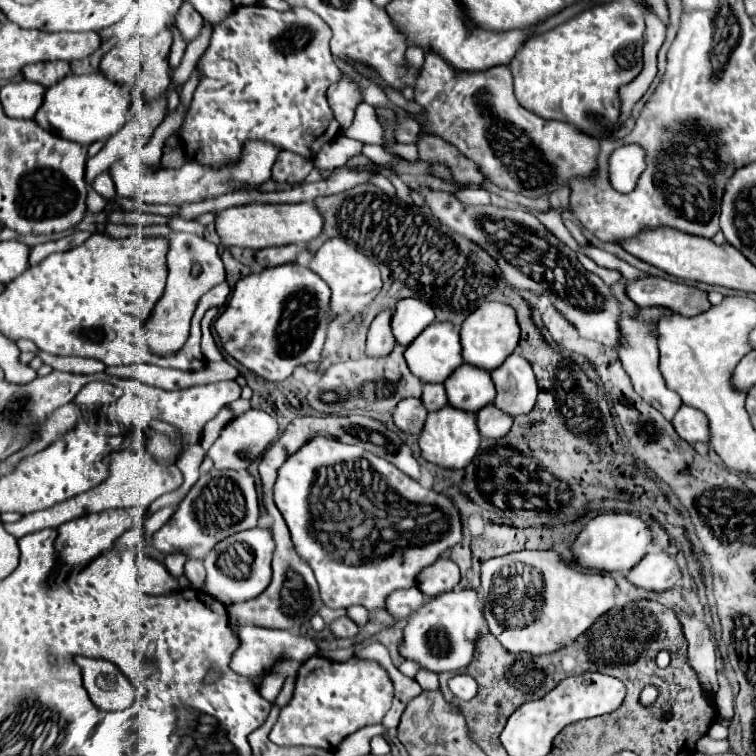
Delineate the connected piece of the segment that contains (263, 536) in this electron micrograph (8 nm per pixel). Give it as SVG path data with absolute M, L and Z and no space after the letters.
M252 528L252 530L238 532L234 536L228 536L226 540L218 542L204 558L206 582L202 590L218 598L226 606L232 602L242 602L258 596L260 592L266 590L266 586L272 580L270 562L272 562L274 548L276 544L272 540L272 532L266 528Z

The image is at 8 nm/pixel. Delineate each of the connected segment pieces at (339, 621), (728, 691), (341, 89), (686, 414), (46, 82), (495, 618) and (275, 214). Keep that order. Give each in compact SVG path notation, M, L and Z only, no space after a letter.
M340 616L330 624L330 630L334 636L338 638L354 638L358 634L358 626L348 618L348 616Z
M718 676L720 680L720 692L716 694L716 708L718 708L718 722L720 720L730 720L734 716L734 706L732 706L732 688L724 676Z
M342 76L340 82L328 88L328 104L334 110L334 116L344 130L352 124L354 110L360 104L360 100L362 100L360 88L350 76Z
M682 406L674 420L672 426L676 428L678 436L684 438L688 444L696 444L696 442L710 442L710 422L706 418L704 412L690 408L690 406Z
M38 62L38 64L30 64L30 66L26 66L22 70L26 80L38 82L44 88L50 88L58 80L66 78L68 72L70 72L70 64L68 62Z
M522 550L500 558L490 558L488 564L482 564L480 598L484 602L484 618L490 634L496 636L496 640L508 652L528 652L532 656L540 656L574 644L580 634L584 634L604 612L614 606L614 578L582 572L568 562L560 562L558 554L550 550Z
M300 202L300 204L244 204L244 206L232 206L222 210L216 220L216 232L220 236L222 246L232 248L250 248L250 250L262 250L270 246L284 246L294 242L310 242L314 240L322 230L322 216L318 208L312 202Z

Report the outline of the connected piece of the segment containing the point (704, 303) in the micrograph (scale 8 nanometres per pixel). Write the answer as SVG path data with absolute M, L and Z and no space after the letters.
M650 276L644 280L626 282L626 294L638 308L658 304L658 306L674 308L674 312L682 316L694 316L710 308L710 302L706 300L704 290L678 284L678 282L670 282L664 278Z

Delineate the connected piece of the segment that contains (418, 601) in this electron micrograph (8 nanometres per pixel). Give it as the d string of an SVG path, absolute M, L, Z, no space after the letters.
M412 586L408 590L396 590L386 598L386 612L392 618L406 618L424 604L424 594Z

